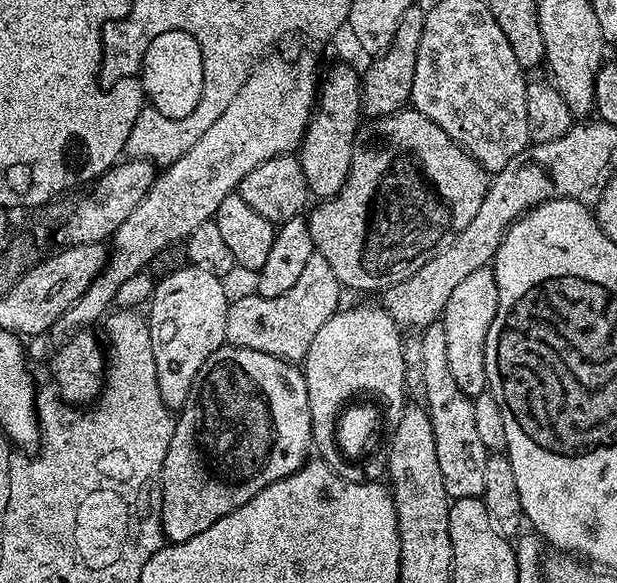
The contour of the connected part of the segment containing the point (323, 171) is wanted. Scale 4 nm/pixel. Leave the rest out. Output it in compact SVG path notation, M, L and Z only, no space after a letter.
M339 63L336 67L329 68L327 75L325 71L322 76L315 109L311 112L311 119L297 148L301 173L305 173L308 192L316 200L332 199L345 185L357 132L360 130L359 119L361 120L360 72Z

